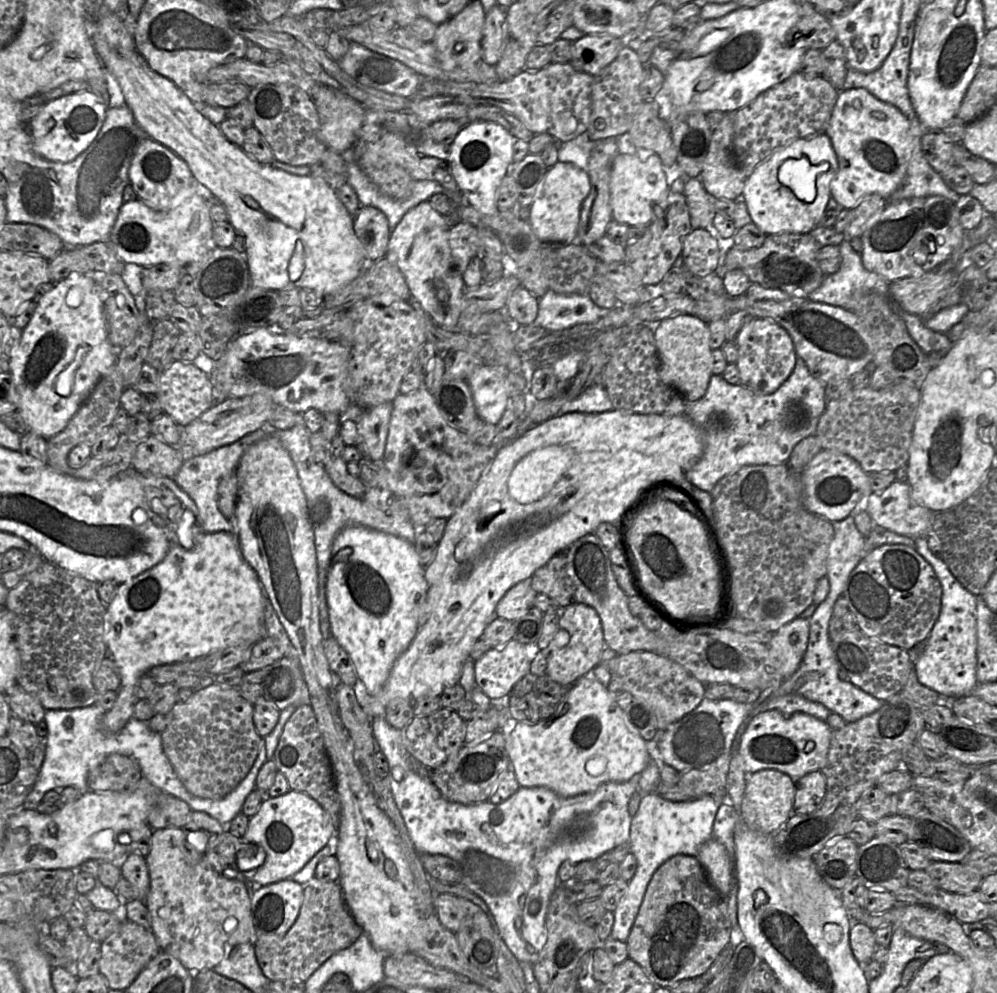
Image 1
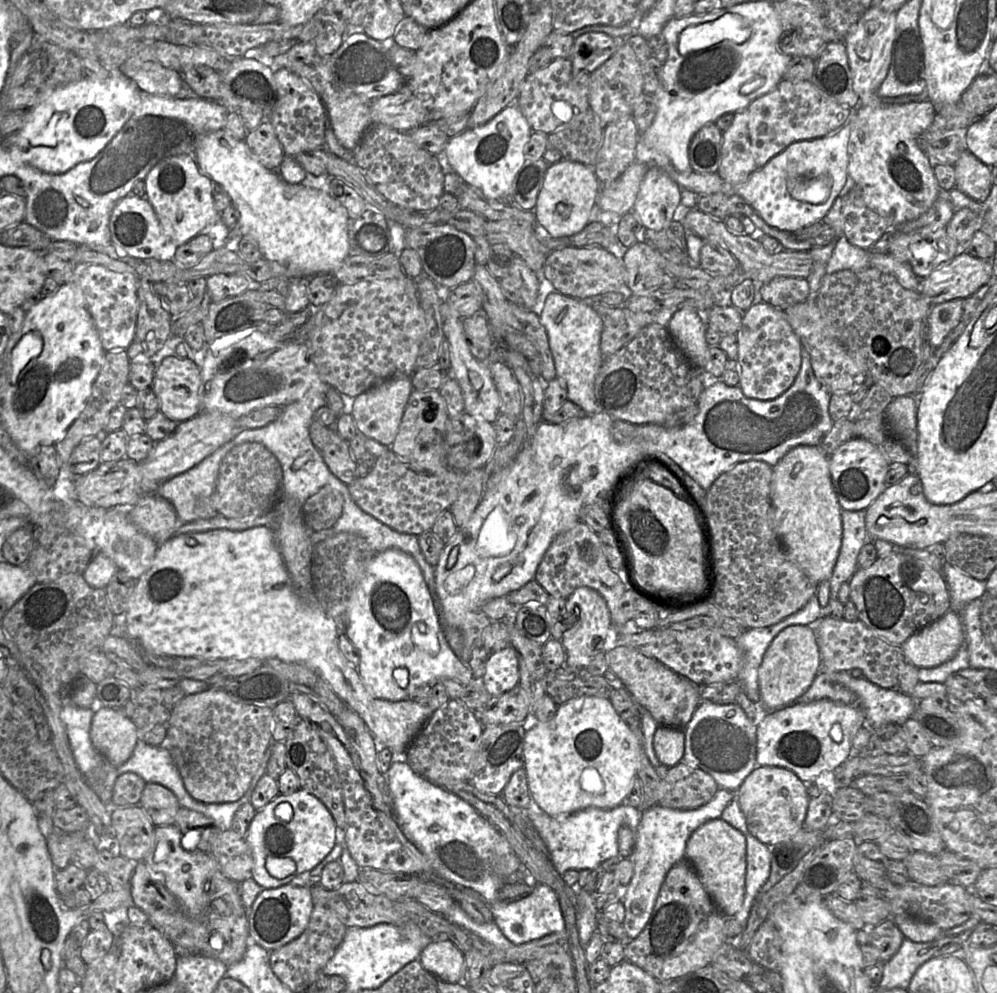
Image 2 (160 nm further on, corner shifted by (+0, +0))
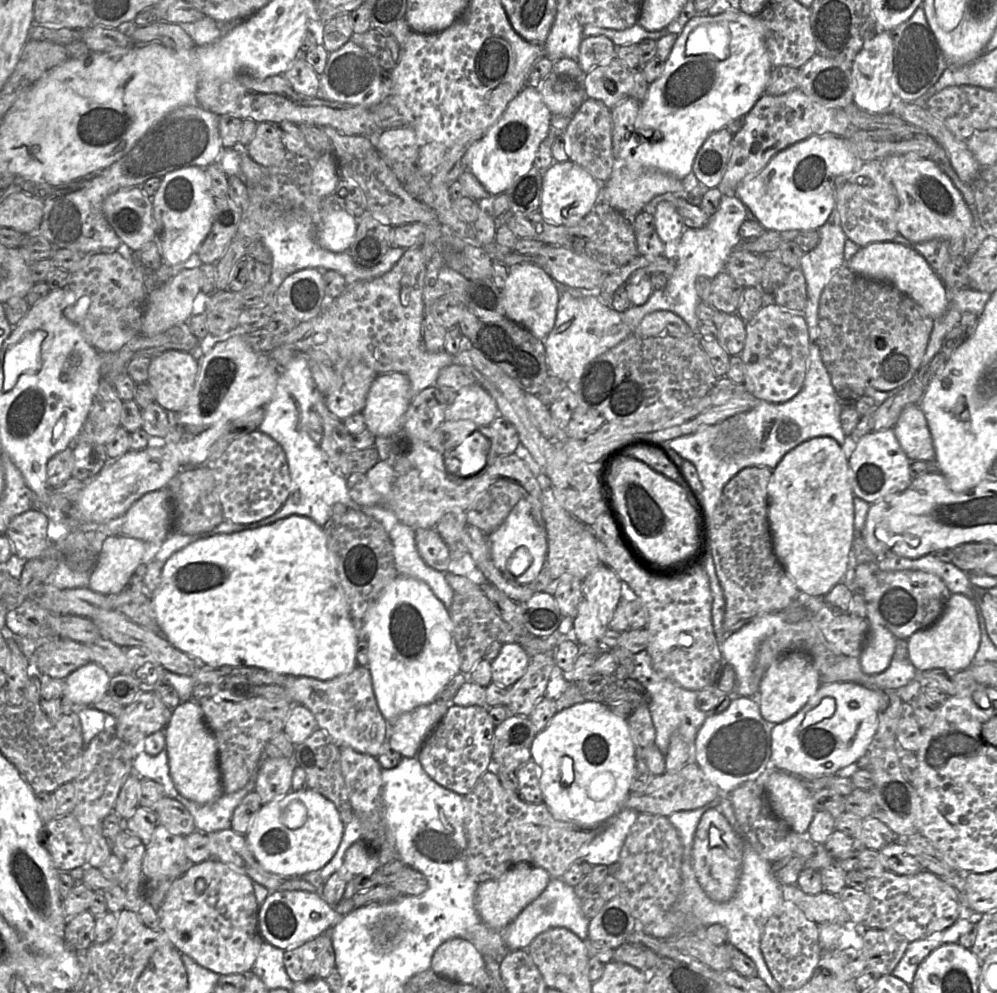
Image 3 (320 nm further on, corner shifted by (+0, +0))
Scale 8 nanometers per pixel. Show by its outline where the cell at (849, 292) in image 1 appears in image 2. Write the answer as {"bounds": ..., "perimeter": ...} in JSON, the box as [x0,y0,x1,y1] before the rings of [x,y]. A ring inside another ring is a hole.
{"bounds":[826,235,870,274],"perimeter":[[[844,235],[840,236],[827,263],[826,274],[841,270],[860,271],[870,267],[869,252],[852,245]]]}

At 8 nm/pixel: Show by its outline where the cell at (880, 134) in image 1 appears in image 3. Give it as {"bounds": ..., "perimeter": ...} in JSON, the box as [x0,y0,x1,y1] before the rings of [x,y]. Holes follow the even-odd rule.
{"bounds":[882,154,975,243],"perimeter":[[[914,154],[894,155],[882,161],[885,175],[898,198],[898,233],[912,243],[935,238],[965,238],[975,231],[973,216],[951,179],[931,160]]]}

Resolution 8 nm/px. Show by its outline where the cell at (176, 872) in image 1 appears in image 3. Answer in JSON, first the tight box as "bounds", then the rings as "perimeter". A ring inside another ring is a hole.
{"bounds":[142,824,194,879],"perimeter":[[[158,824],[146,846],[142,875],[148,879],[182,876],[194,863],[185,854],[185,838]]]}

